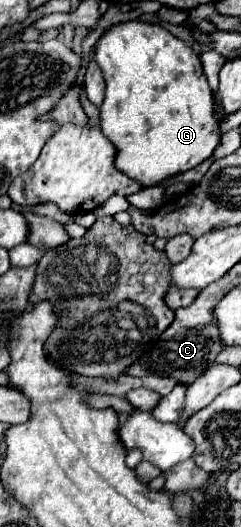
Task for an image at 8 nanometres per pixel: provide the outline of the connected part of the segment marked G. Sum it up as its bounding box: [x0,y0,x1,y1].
[93,21,219,187]

